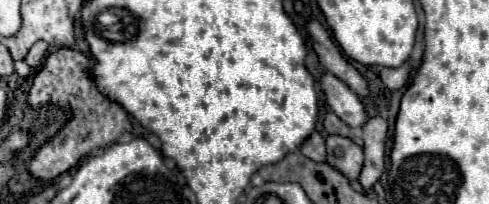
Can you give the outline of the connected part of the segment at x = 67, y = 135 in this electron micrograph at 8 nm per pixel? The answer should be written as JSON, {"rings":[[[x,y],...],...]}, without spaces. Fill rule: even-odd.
{"rings":[[[60,48],[46,56],[46,62],[32,80],[32,88],[28,92],[26,102],[32,108],[56,104],[60,108],[72,110],[72,118],[62,126],[60,134],[56,134],[50,142],[42,144],[28,162],[28,172],[38,180],[54,180],[62,172],[74,168],[92,150],[104,148],[116,142],[124,132],[132,130],[128,112],[120,104],[104,98],[94,86],[90,78],[90,58],[74,48]],[[74,150],[76,150],[76,160],[74,160]]]}

